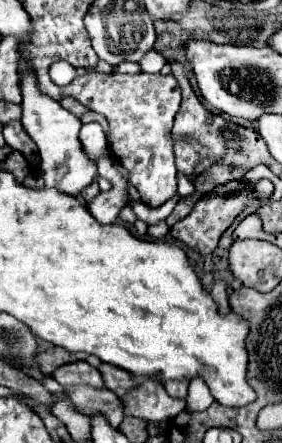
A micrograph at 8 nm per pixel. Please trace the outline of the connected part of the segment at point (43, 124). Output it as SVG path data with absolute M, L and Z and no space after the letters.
M23 66L21 70L23 76L23 128L25 132L33 138L33 142L39 148L41 156L41 174L45 180L45 188L55 188L61 194L71 194L77 196L85 186L89 186L97 178L97 164L87 158L83 152L83 146L79 142L79 130L81 130L81 120L67 112L57 100L51 100L49 96L41 94L37 88L37 82L33 80L33 72Z

